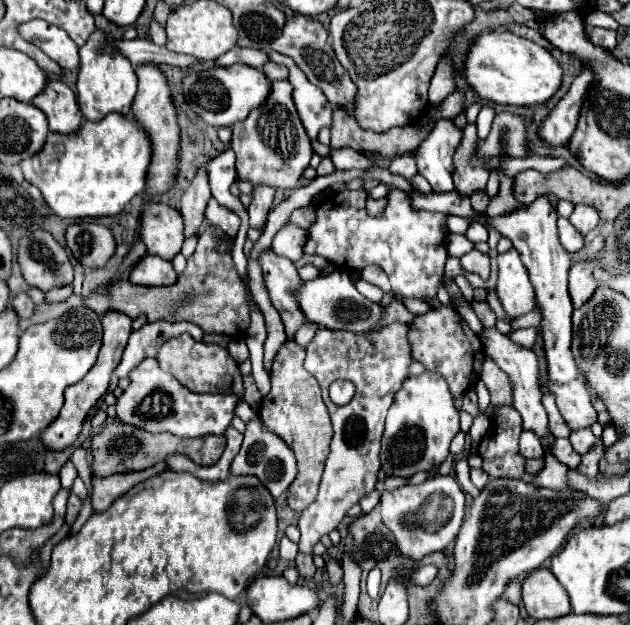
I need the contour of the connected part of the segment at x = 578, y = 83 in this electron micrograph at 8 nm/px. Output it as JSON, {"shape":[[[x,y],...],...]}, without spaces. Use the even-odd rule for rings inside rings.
{"shape":[[[585,66],[583,72],[573,80],[569,92],[557,102],[557,106],[539,124],[539,132],[537,134],[547,146],[567,144],[567,140],[571,138],[571,134],[575,130],[585,90],[587,90],[587,86],[591,82],[593,82],[593,74]]]}

